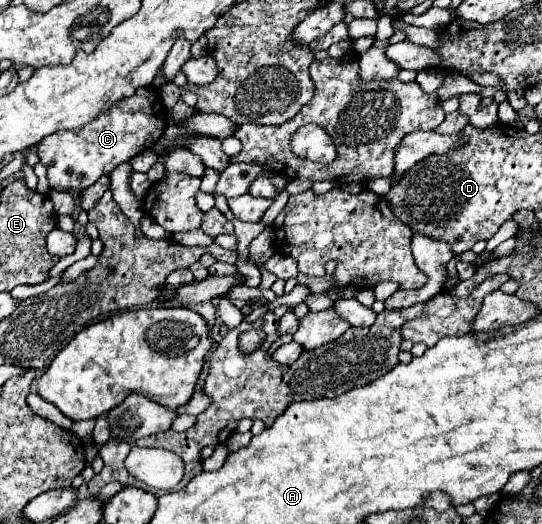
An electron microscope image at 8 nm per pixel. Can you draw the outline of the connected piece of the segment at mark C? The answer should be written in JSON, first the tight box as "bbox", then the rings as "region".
{"bbox":[37,87,165,195],"region":[[[141,87],[133,97],[113,103],[109,111],[99,115],[89,125],[43,137],[37,155],[47,167],[51,189],[77,195],[91,187],[101,175],[111,173],[119,163],[151,149],[151,145],[163,137],[165,127],[165,107],[159,99],[159,91],[155,87]]]}

